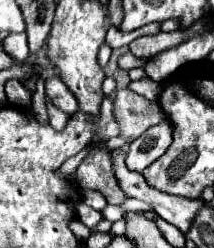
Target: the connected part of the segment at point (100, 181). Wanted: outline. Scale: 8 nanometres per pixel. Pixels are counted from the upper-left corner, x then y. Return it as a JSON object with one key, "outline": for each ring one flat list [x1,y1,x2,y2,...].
{"outline":[[99,140,89,144,89,154,77,168,79,186,85,190,97,190,105,196,107,204,123,204,127,200,125,192,121,190,115,174,113,174,113,156,109,148,103,148]]}

